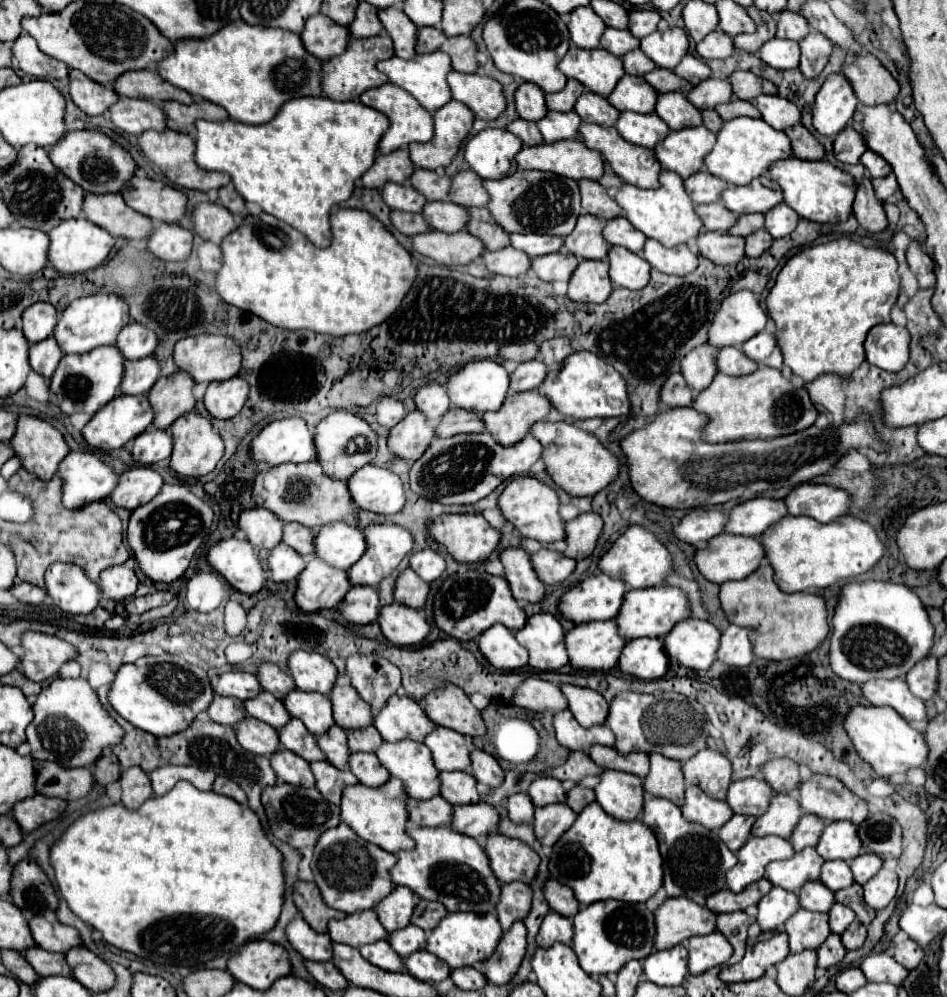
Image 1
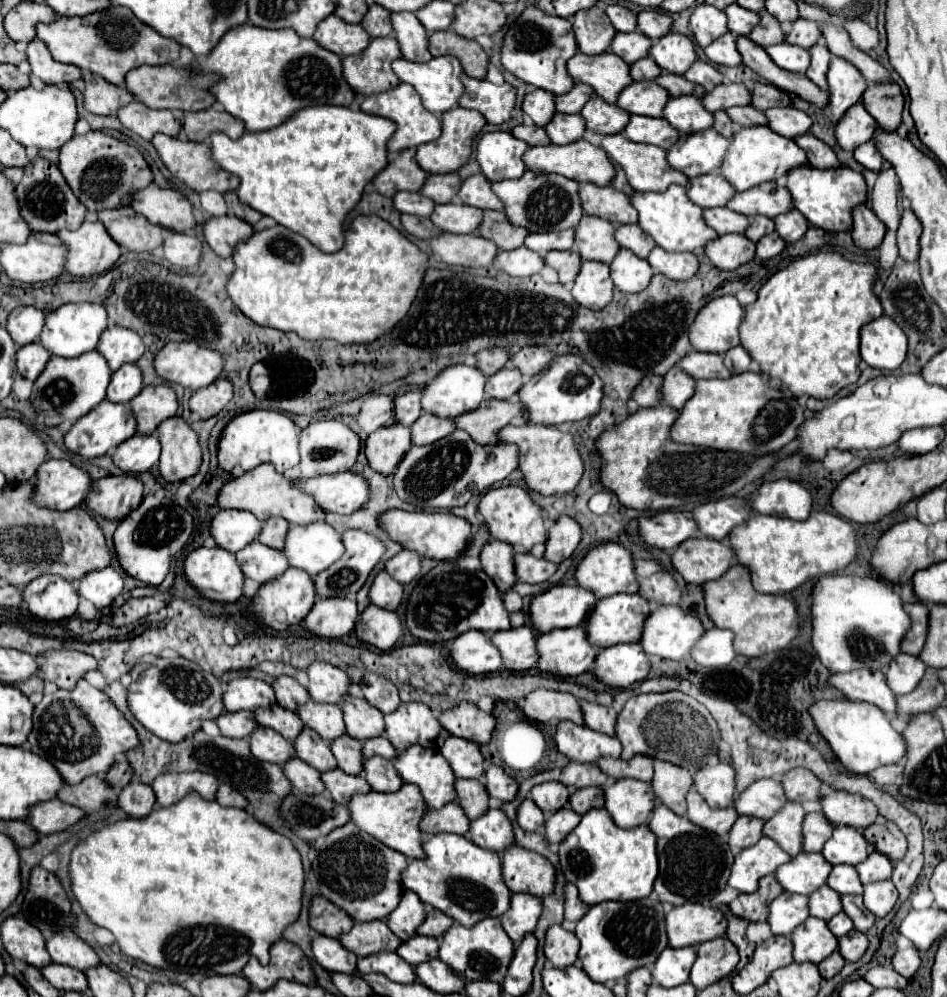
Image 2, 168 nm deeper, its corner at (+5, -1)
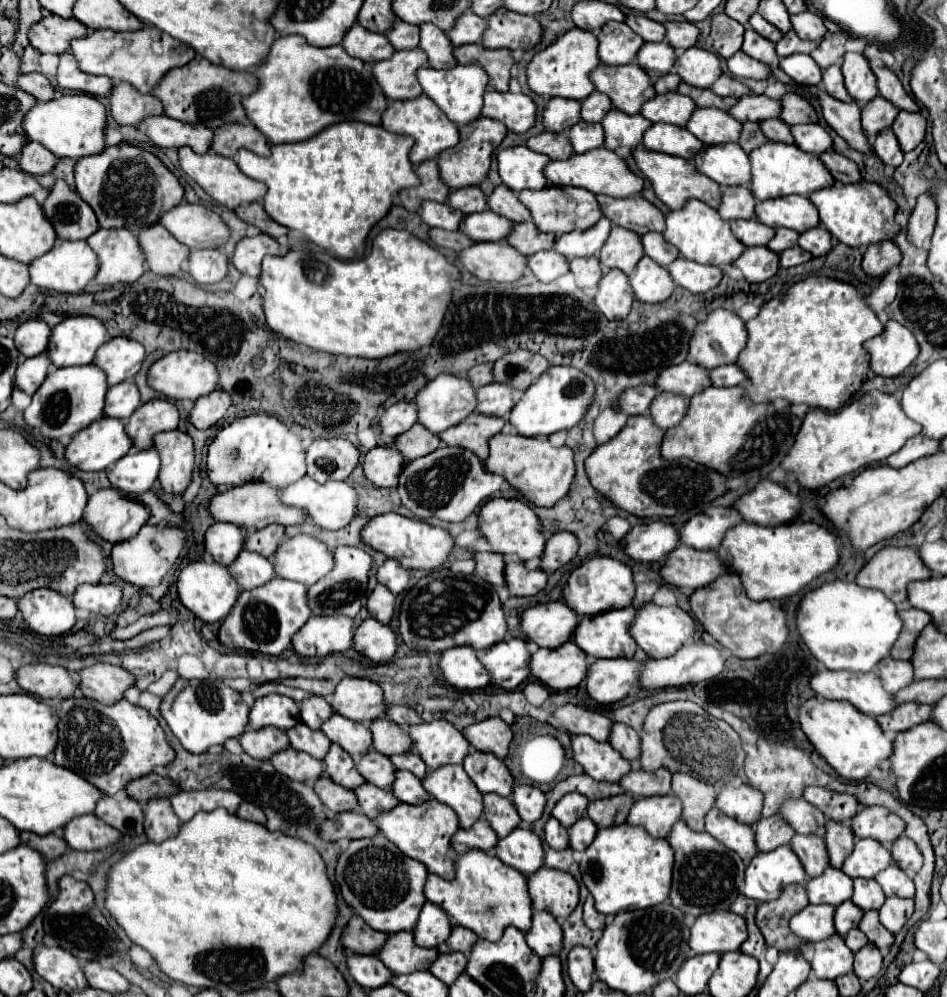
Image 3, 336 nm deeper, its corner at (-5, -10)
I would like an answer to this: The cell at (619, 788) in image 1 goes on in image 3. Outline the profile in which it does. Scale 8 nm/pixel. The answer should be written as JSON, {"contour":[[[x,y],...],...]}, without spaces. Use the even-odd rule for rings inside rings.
{"contour":[[[677,795],[645,797],[633,803],[627,823],[645,827],[653,837],[667,837],[671,827],[681,819],[681,811]]]}

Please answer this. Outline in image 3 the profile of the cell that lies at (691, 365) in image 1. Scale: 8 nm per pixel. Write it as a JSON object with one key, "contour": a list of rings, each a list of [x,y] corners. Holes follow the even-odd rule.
{"contour":[[[659,393],[659,397],[651,401],[649,415],[653,423],[657,423],[657,427],[669,429],[669,427],[675,427],[685,417],[687,405],[689,405],[689,399],[683,399],[681,395]]]}

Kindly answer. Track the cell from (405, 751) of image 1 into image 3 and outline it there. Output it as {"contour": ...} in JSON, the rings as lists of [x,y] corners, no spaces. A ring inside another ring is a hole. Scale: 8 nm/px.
{"contour":[[[445,765],[429,771],[423,787],[459,815],[461,827],[471,827],[471,823],[483,815],[483,793],[467,779],[463,765]]]}

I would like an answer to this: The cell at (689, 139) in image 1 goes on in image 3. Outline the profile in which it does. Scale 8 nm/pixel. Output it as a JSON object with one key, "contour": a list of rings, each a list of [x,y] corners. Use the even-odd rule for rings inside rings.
{"contour":[[[711,145],[695,155],[697,171],[721,185],[747,185],[751,181],[749,155],[737,145]]]}

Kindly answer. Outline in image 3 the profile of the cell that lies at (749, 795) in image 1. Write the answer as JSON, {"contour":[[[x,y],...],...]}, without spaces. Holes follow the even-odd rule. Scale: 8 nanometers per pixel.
{"contour":[[[789,799],[783,803],[779,815],[791,823],[797,833],[803,835],[819,835],[823,837],[825,831],[825,815],[807,803],[805,799]]]}

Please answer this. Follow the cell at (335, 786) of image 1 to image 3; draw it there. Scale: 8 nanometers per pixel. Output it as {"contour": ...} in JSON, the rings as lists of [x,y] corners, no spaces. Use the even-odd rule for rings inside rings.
{"contour":[[[367,783],[361,785],[361,787],[357,787],[355,795],[359,799],[361,811],[369,819],[377,819],[379,813],[383,813],[383,811],[399,805],[399,799],[395,799],[395,795],[391,791],[385,791],[385,789],[379,789],[375,785],[367,785]]]}

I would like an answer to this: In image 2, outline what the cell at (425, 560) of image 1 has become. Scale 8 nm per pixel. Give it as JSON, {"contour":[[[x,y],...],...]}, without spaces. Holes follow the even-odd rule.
{"contour":[[[401,550],[385,562],[385,570],[401,584],[409,584],[421,576],[421,556],[411,550]]]}

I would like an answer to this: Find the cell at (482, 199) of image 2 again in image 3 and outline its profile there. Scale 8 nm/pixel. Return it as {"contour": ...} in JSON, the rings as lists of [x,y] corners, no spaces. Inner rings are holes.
{"contour":[[[499,185],[493,195],[489,195],[487,199],[489,209],[511,219],[513,223],[521,223],[521,221],[529,221],[531,219],[531,211],[527,211],[527,207],[523,207],[519,203],[519,197],[505,185]]]}

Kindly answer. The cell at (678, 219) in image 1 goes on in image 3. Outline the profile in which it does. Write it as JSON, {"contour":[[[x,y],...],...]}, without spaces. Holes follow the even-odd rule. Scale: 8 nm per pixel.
{"contour":[[[691,199],[683,209],[667,215],[667,229],[663,231],[663,235],[669,243],[673,243],[679,249],[679,253],[685,259],[691,259],[695,263],[705,263],[705,265],[717,265],[717,267],[731,265],[745,251],[745,245],[733,237],[729,223],[721,219],[717,213],[719,211],[709,207],[707,203]]]}

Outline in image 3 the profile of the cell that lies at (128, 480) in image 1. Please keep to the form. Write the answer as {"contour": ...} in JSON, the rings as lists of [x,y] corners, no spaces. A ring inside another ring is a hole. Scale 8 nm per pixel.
{"contour":[[[99,489],[89,497],[89,503],[85,507],[83,521],[105,541],[109,543],[119,543],[125,539],[131,539],[139,533],[139,529],[147,523],[149,519],[149,509],[141,505],[135,499],[129,499],[121,495],[117,489]]]}

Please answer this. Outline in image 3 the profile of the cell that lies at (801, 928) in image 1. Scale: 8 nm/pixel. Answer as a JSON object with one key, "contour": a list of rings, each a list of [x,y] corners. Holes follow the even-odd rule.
{"contour":[[[839,935],[815,943],[813,949],[815,957],[811,961],[811,967],[815,977],[833,981],[839,975],[847,975],[849,971],[853,971],[853,951],[845,945],[845,941]]]}

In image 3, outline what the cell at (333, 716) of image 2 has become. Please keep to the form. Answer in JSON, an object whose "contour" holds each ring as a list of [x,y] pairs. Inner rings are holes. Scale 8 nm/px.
{"contour":[[[333,715],[327,723],[323,723],[321,731],[337,745],[341,745],[351,757],[361,757],[371,749],[371,731],[367,725],[345,719],[341,715]]]}

